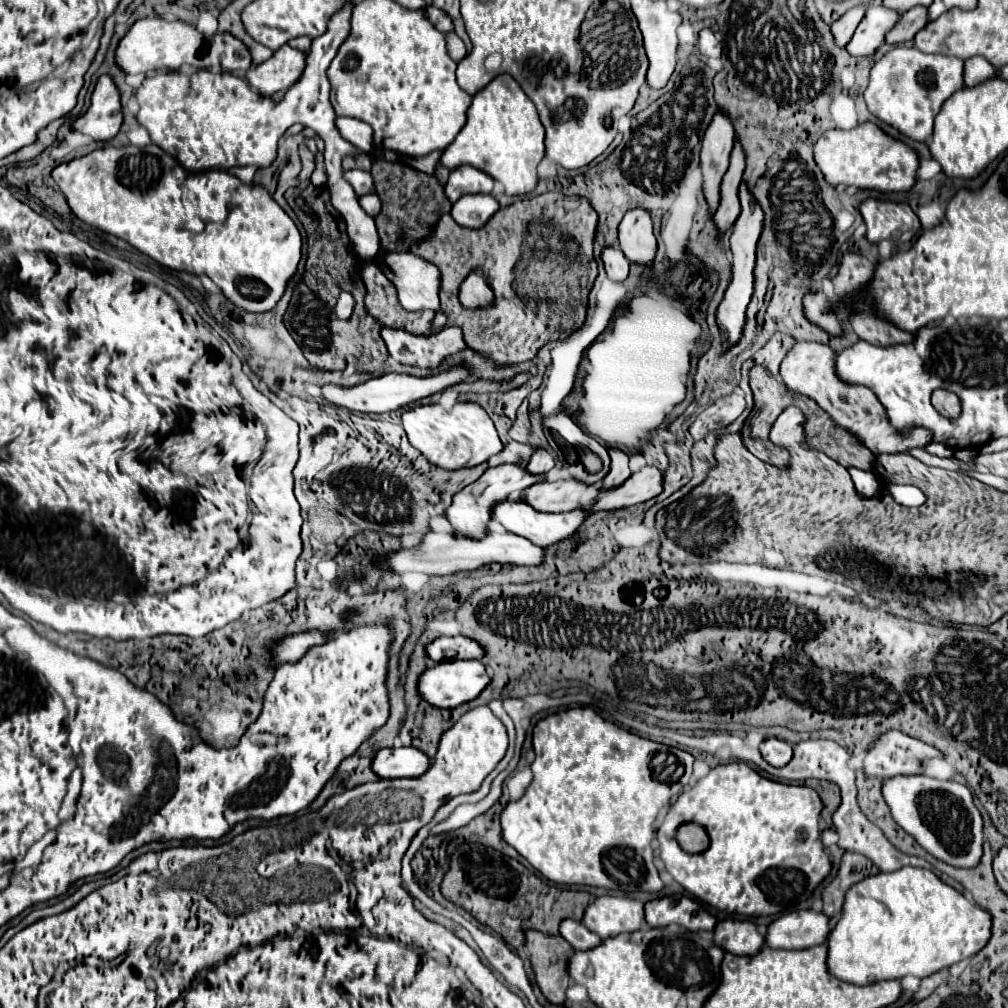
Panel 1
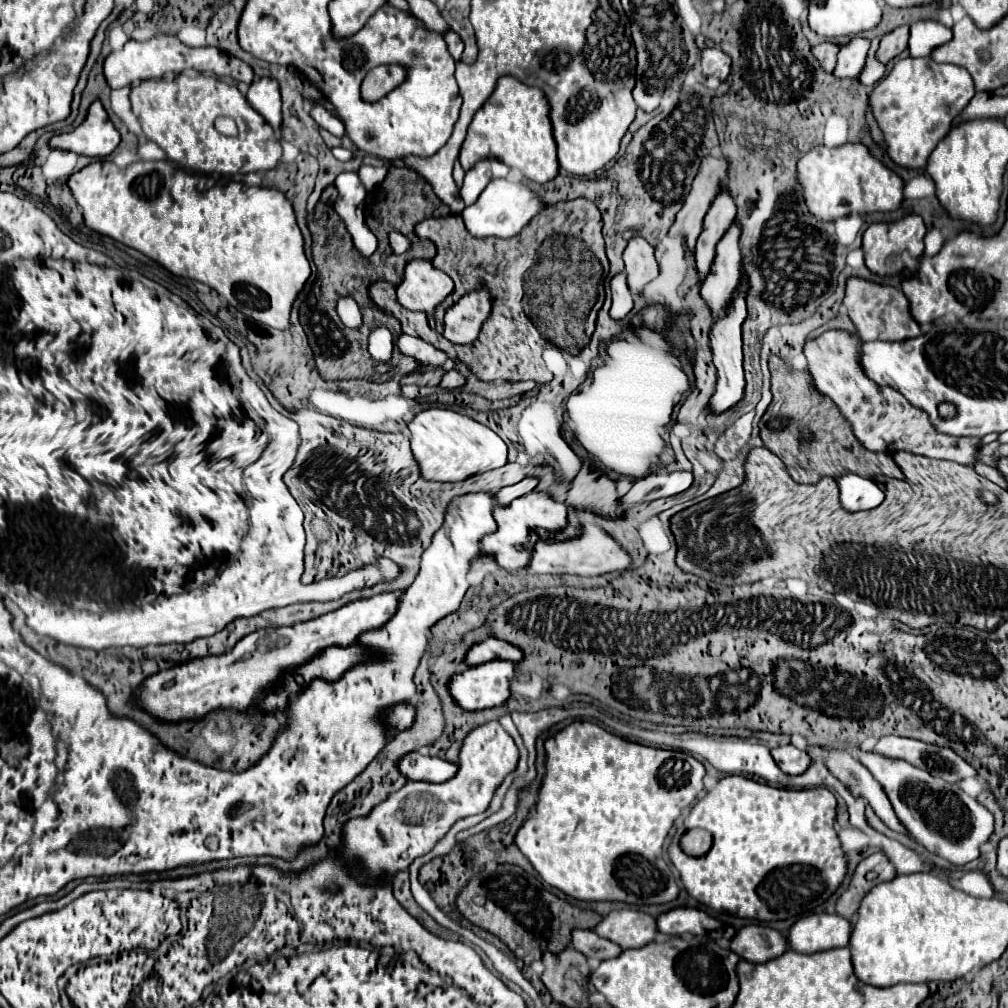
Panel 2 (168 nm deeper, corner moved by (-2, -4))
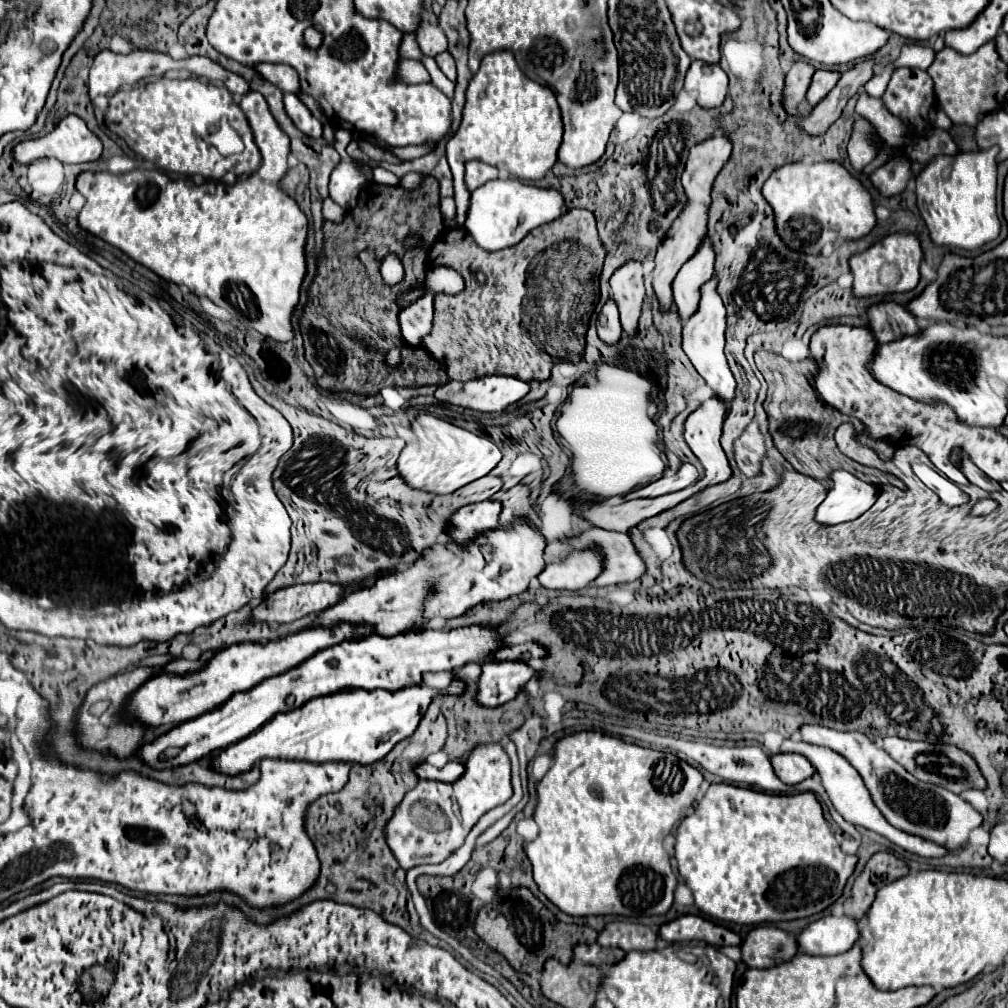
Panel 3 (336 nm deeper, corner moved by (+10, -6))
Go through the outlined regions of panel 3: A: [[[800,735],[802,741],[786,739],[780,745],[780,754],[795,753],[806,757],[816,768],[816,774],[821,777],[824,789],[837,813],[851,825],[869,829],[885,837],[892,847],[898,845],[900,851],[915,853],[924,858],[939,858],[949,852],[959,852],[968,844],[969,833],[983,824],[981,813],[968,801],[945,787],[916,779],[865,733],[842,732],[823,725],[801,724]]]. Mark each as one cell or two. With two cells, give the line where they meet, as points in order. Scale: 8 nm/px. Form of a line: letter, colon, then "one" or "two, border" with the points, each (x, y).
A: two, border (802, 741), (839, 752), (859, 774), (871, 801), (891, 824), (938, 842), (949, 851)

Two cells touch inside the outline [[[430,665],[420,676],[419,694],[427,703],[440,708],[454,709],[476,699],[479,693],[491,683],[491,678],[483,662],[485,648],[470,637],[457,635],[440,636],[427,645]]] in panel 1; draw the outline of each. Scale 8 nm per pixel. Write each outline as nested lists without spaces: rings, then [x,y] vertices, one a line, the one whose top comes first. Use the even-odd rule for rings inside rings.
[[[462,634],[457,637],[440,636],[427,645],[427,654],[435,664],[448,660],[483,660],[485,648]]]
[[[448,660],[432,663],[420,676],[419,694],[427,703],[440,708],[454,709],[476,699],[491,683],[483,660]]]

